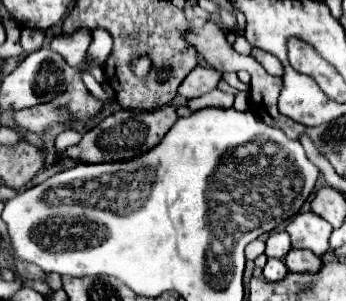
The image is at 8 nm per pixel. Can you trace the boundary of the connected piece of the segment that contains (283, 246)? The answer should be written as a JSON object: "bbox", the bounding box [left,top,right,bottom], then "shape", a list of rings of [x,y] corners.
{"bbox":[266,232,290,258],"shape":[[[276,232],[266,240],[266,256],[268,258],[284,258],[290,250],[290,236],[288,232]]]}

